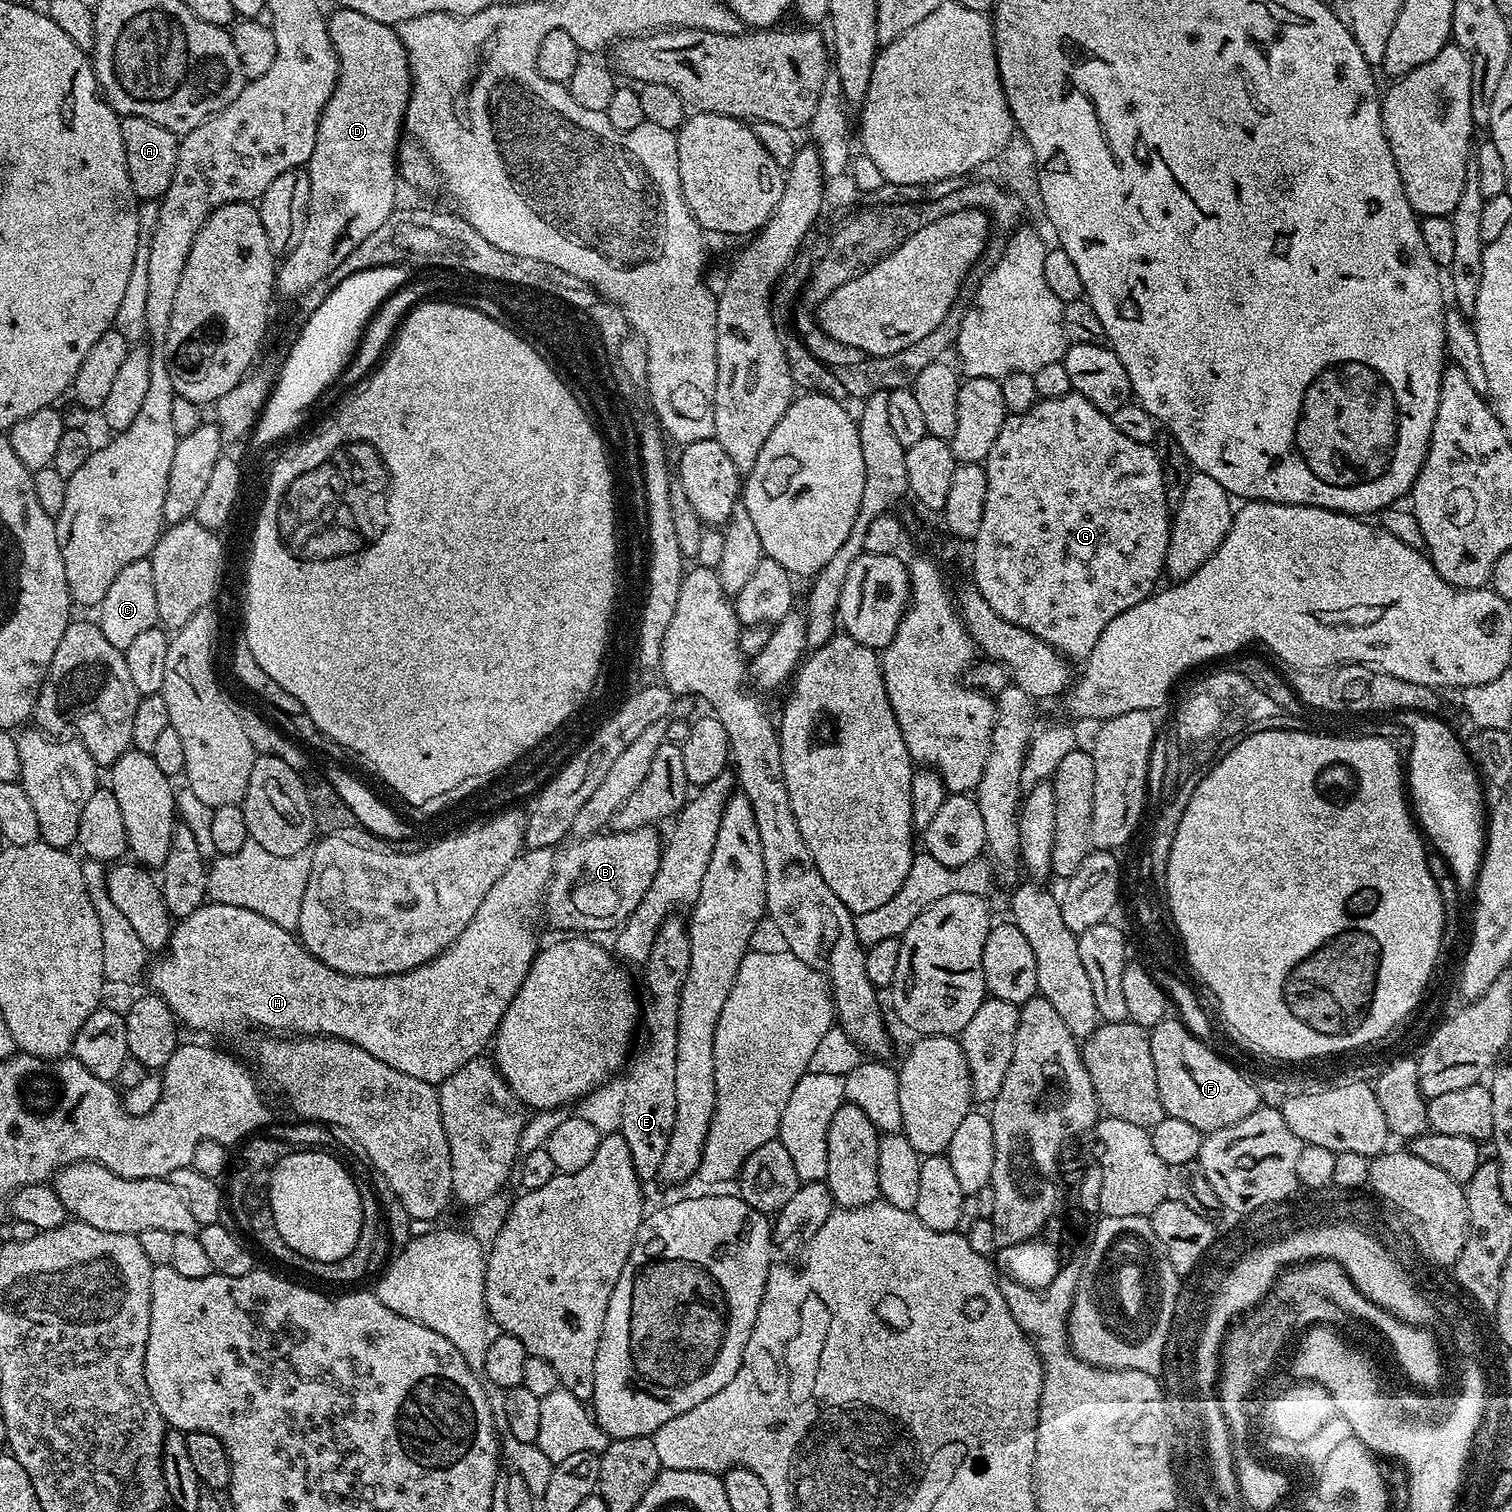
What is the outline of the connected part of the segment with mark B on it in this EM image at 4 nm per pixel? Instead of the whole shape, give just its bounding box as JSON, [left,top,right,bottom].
[542,826,662,934]

